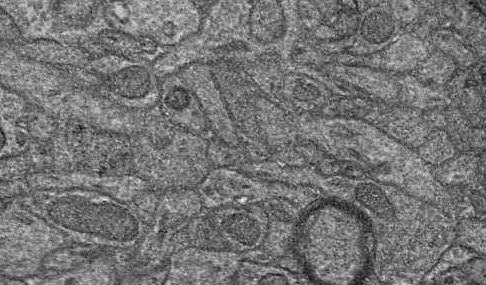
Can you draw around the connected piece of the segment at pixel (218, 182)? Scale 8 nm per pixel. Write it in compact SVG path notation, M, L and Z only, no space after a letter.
M213 167L196 186L204 213L222 206L243 207L270 199L269 181L255 179L235 167Z

